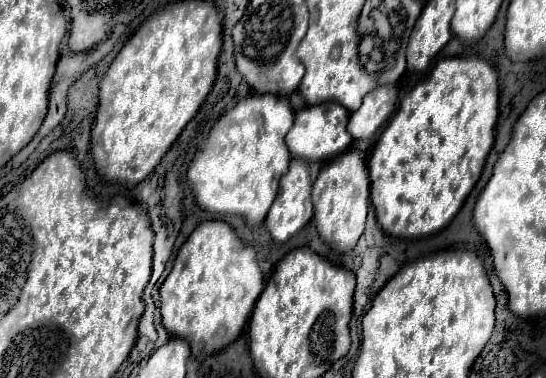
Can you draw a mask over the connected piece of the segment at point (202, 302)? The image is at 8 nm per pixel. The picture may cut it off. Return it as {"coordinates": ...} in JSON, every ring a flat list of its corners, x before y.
{"coordinates":[[217,219,203,221,183,243,159,293,165,329,171,335,189,341,193,359,213,355,239,337,265,287,255,257,255,249,247,247,233,233,229,223]]}

